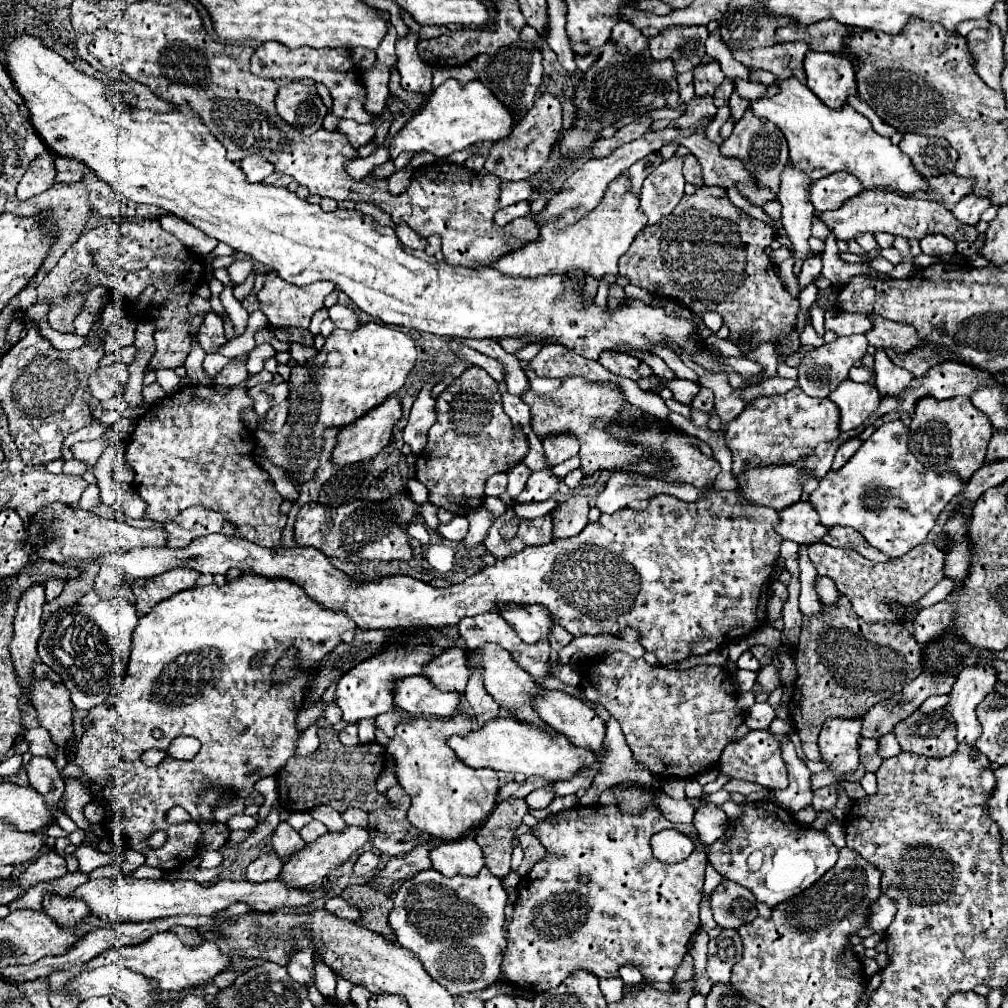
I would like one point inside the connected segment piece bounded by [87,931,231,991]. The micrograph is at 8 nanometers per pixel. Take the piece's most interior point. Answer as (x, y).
(176, 966)

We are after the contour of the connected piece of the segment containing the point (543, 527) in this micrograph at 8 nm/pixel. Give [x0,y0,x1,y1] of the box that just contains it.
[517,513,553,547]

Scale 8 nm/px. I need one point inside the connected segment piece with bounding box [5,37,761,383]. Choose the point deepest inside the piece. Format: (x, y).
(168, 159)

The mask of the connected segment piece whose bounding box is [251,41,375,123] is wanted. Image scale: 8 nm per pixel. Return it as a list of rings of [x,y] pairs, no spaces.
[[[275,41],[261,43],[253,57],[251,57],[251,71],[259,77],[269,77],[269,79],[301,79],[309,77],[317,83],[327,85],[331,97],[333,97],[333,113],[341,119],[355,119],[357,123],[371,123],[375,121],[373,115],[369,115],[363,109],[365,103],[365,87],[361,85],[359,71],[349,59],[349,49],[311,49],[311,47],[299,47],[299,49],[289,49],[285,45],[279,45]]]

